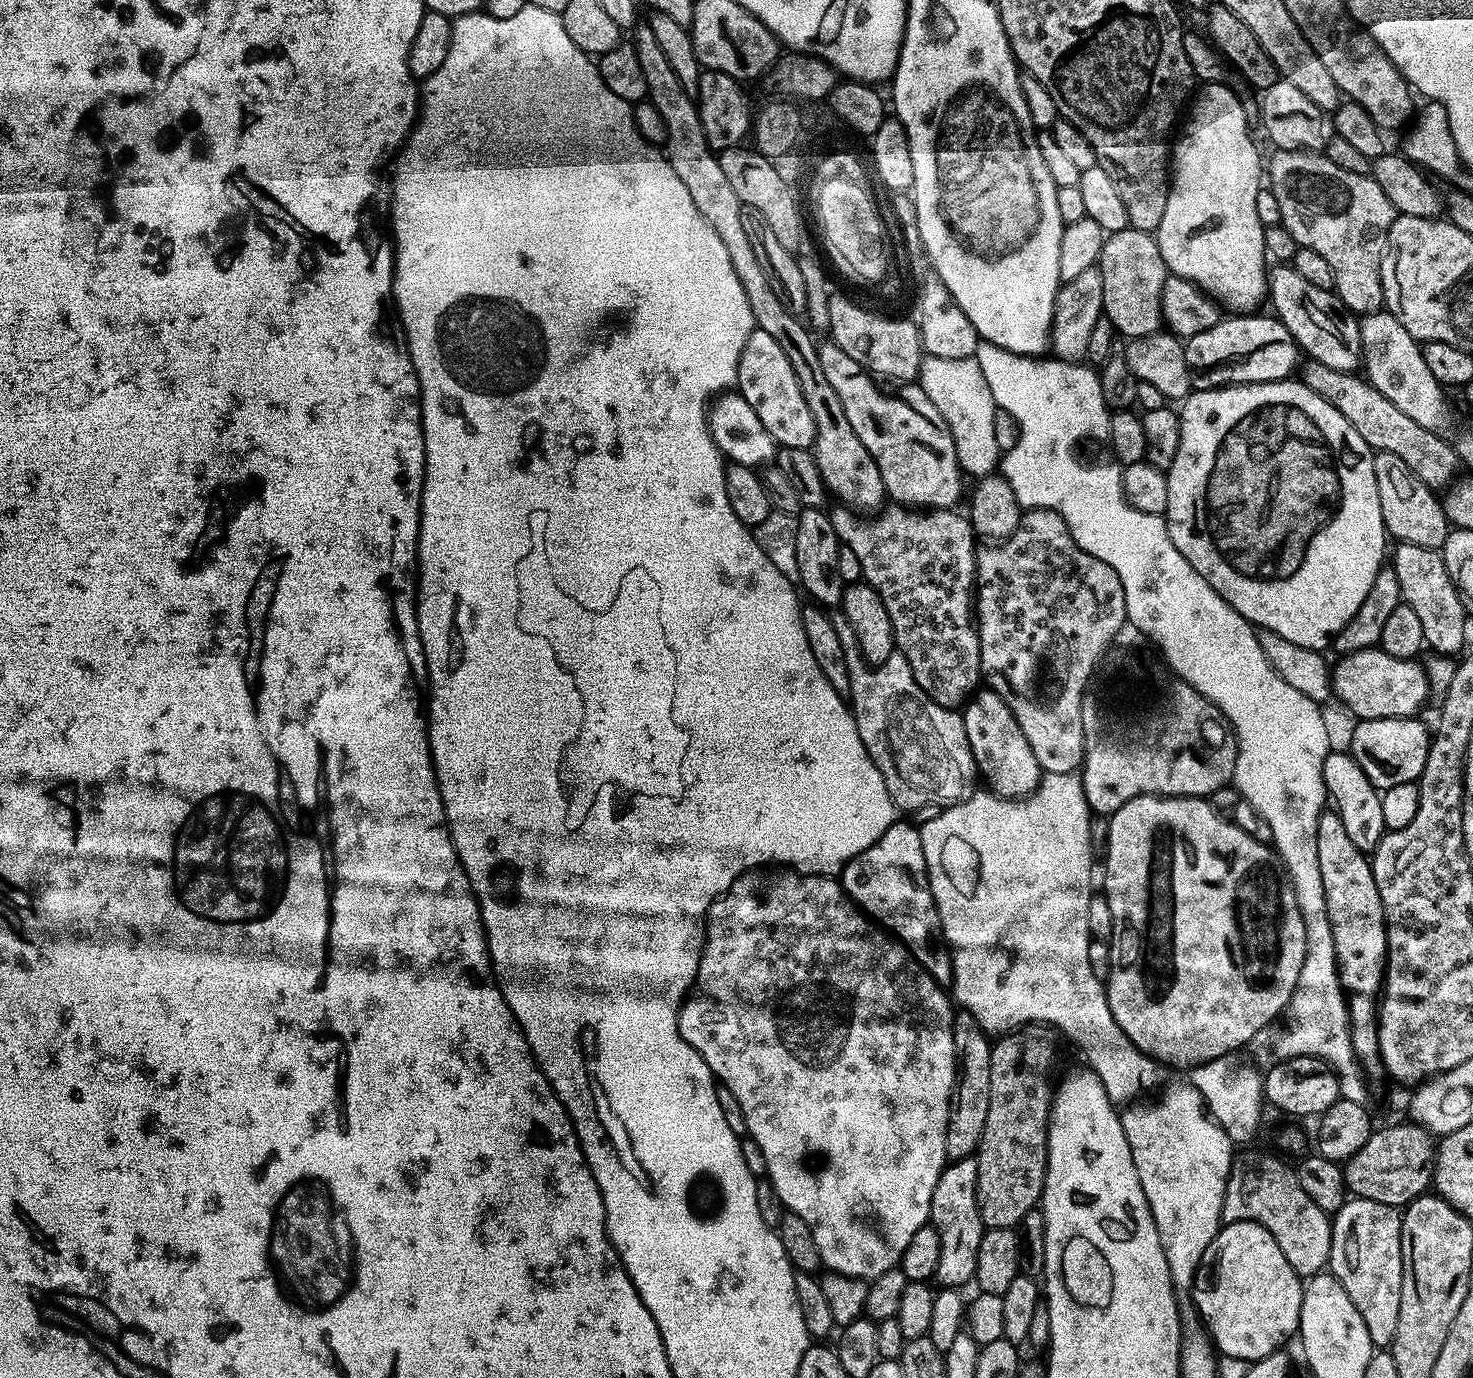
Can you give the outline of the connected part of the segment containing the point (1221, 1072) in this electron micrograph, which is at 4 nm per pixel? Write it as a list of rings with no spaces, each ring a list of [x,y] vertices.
[[[1221,1058],[1199,1065],[1191,1073],[1190,1080],[1203,1096],[1212,1119],[1226,1130],[1233,1145],[1244,1146],[1240,1144],[1255,1138],[1256,1131],[1262,1127],[1260,1115],[1266,1103],[1261,1069],[1251,1068],[1248,1064],[1235,1064],[1232,1058]]]

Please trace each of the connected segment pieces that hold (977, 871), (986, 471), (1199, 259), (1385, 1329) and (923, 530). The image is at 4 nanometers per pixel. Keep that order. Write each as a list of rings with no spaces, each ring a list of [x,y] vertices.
[[[1076,772],[1047,773],[1041,779],[1036,791],[1023,798],[1005,798],[997,796],[991,790],[983,791],[976,790],[968,800],[937,811],[938,814],[933,820],[919,825],[922,850],[928,867],[930,890],[934,894],[934,902],[940,918],[940,930],[944,943],[948,945],[952,953],[950,990],[954,995],[955,1003],[963,1011],[970,1013],[978,1022],[978,1026],[982,1026],[982,1030],[992,1038],[999,1038],[1005,1032],[1014,1032],[1017,1028],[1024,1027],[1025,1024],[1043,1024],[1056,1029],[1065,1041],[1073,1040],[1084,1051],[1084,1056],[1088,1059],[1085,1060],[1087,1067],[1091,1068],[1094,1074],[1098,1074],[1102,1086],[1106,1086],[1108,1097],[1117,1105],[1127,1105],[1143,1097],[1140,1095],[1147,1088],[1152,1088],[1159,1082],[1161,1069],[1157,1061],[1147,1056],[1142,1050],[1138,1050],[1138,1046],[1134,1046],[1134,1042],[1130,1042],[1130,1038],[1122,1034],[1122,1026],[1118,1026],[1118,1022],[1114,1022],[1114,1014],[1110,1014],[1105,981],[1096,978],[1090,968],[1089,949],[1093,940],[1090,930],[1090,898],[1094,895],[1094,888],[1092,888],[1092,820],[1094,821],[1094,816],[1089,809],[1079,775]]]
[[[927,355],[920,363],[918,383],[944,418],[945,427],[955,442],[961,471],[975,479],[993,475],[1002,456],[993,424],[998,409],[975,357],[948,359]]]
[[[1208,82],[1203,85],[1204,89],[1197,91],[1191,97],[1192,113],[1184,124],[1184,137],[1177,139],[1170,148],[1170,187],[1168,189],[1168,201],[1166,202],[1166,214],[1162,214],[1162,222],[1157,226],[1154,233],[1156,245],[1164,259],[1164,265],[1168,267],[1169,273],[1174,276],[1181,276],[1199,285],[1204,292],[1207,292],[1213,300],[1219,302],[1225,309],[1236,314],[1252,314],[1257,311],[1260,303],[1265,303],[1268,296],[1268,273],[1270,271],[1269,261],[1264,251],[1264,224],[1258,218],[1258,206],[1256,199],[1262,190],[1262,156],[1252,141],[1252,132],[1248,129],[1248,112],[1244,104],[1227,88],[1224,82]]]
[[[1349,1198],[1331,1217],[1332,1245],[1328,1268],[1333,1276],[1342,1282],[1346,1294],[1350,1294],[1350,1302],[1358,1306],[1358,1314],[1362,1314],[1362,1322],[1366,1322],[1366,1330],[1370,1330],[1373,1345],[1391,1345],[1394,1334],[1398,1330],[1398,1310],[1402,1306],[1402,1215],[1400,1208],[1391,1208],[1382,1202]]]
[[[844,506],[837,507],[837,509],[837,512],[833,511],[831,513],[832,525],[836,535],[840,537],[843,543],[850,546],[850,550],[854,550],[854,554],[858,554],[858,562],[862,562],[862,570],[864,571],[863,579],[884,600],[886,610],[890,614],[890,622],[893,628],[896,629],[896,648],[909,660],[909,664],[913,668],[913,678],[916,679],[916,685],[933,699],[938,706],[955,710],[959,709],[982,684],[980,634],[977,621],[974,619],[974,589],[976,586],[978,540],[973,533],[971,519],[967,515],[959,516],[959,511],[956,510],[924,511],[913,510],[907,506],[888,506],[879,513],[879,516],[881,515],[880,520],[874,521],[873,524],[867,524],[864,521],[867,519],[861,518],[855,511],[849,510]]]

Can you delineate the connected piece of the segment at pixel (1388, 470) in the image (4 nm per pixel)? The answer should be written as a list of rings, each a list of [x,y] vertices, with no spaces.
[[[1376,452],[1374,474],[1378,482],[1378,502],[1382,502],[1385,533],[1401,544],[1443,549],[1450,525],[1441,497],[1433,489],[1427,488],[1418,474],[1414,474],[1414,470],[1410,470],[1410,466],[1398,458],[1398,454]]]

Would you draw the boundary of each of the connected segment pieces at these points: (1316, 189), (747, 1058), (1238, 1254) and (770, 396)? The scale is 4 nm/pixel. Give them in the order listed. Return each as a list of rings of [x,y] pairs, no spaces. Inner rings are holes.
[[[1282,148],[1273,153],[1266,160],[1266,180],[1272,183],[1269,185],[1274,198],[1278,198],[1278,210],[1285,230],[1296,239],[1299,247],[1318,250],[1318,254],[1330,262],[1336,283],[1334,291],[1351,312],[1363,318],[1372,312],[1381,311],[1384,308],[1384,291],[1380,281],[1380,263],[1384,249],[1388,246],[1388,231],[1398,215],[1390,198],[1382,194],[1382,186],[1378,186],[1371,175],[1363,176],[1342,170],[1342,166],[1330,162],[1326,154],[1316,150],[1291,152]]]
[[[787,875],[778,877],[764,893],[760,893],[754,881],[748,880],[752,878],[738,878],[710,906],[704,934],[704,956],[692,991],[680,1008],[678,1030],[682,1038],[702,1054],[726,1092],[738,1100],[745,1114],[747,1135],[758,1142],[758,1150],[762,1150],[762,1158],[766,1158],[767,1179],[772,1183],[776,1199],[787,1211],[798,1214],[798,1218],[810,1226],[821,1265],[828,1272],[871,1282],[899,1265],[914,1234],[929,1223],[934,1186],[938,1186],[938,1178],[949,1163],[946,1134],[952,1109],[952,1089],[956,1087],[956,1047],[952,1029],[954,1004],[949,993],[895,936],[852,903],[839,879]]]
[[[1243,1220],[1224,1224],[1220,1233],[1206,1246],[1202,1262],[1190,1289],[1192,1300],[1196,1303],[1199,1319],[1202,1321],[1215,1351],[1220,1356],[1242,1358],[1246,1361],[1261,1360],[1271,1352],[1279,1352],[1288,1339],[1297,1335],[1300,1326],[1300,1311],[1304,1297],[1305,1281],[1286,1262],[1286,1254],[1274,1242],[1274,1234],[1258,1222]]]
[[[753,328],[738,362],[735,387],[746,398],[746,402],[754,406],[754,414],[762,418],[762,426],[766,426],[780,448],[811,449],[815,445],[814,414],[810,414],[810,406],[806,406],[802,386],[798,386],[798,378],[794,374],[794,366],[790,366],[786,350],[778,346],[778,338],[766,334],[766,330]]]

